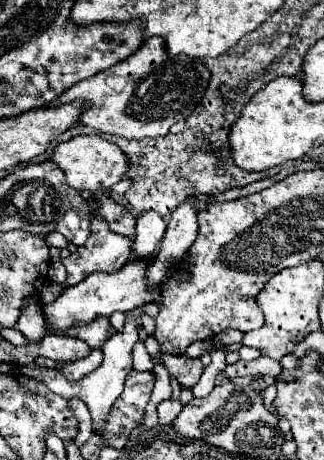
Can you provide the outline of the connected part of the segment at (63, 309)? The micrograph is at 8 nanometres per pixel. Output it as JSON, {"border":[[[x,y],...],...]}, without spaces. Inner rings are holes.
{"border":[[[146,260],[142,264],[134,264],[128,262],[124,264],[118,272],[114,274],[100,274],[94,272],[90,276],[86,276],[86,280],[82,280],[76,286],[66,286],[62,290],[62,294],[52,302],[44,306],[44,324],[46,330],[50,334],[62,336],[66,330],[74,328],[76,324],[88,324],[92,320],[96,320],[98,316],[106,316],[110,318],[114,312],[130,312],[136,306],[154,302],[160,294],[160,288],[154,288],[154,296],[150,296],[150,292],[146,292],[146,280],[144,280],[144,270],[146,270]]]}

